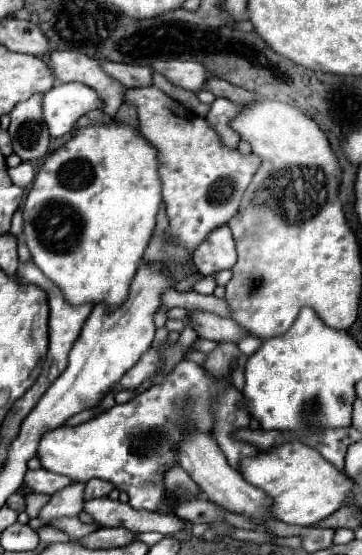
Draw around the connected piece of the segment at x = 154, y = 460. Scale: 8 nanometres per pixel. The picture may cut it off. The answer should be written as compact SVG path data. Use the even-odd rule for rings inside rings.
M181 361L171 375L165 379L165 383L155 385L147 391L143 391L137 399L127 401L123 405L115 405L109 411L81 423L81 425L61 425L57 429L47 431L37 449L37 457L41 461L41 467L69 477L71 481L83 481L87 483L89 479L107 479L115 483L119 491L125 491L129 495L129 505L133 509L147 509L155 511L161 501L163 501L163 487L161 487L161 477L163 473L177 463L177 443L181 437L185 437L185 429L189 425L197 425L199 431L213 431L213 415L211 415L211 395L213 391L221 389L221 383L211 379L205 369L197 363L191 361Z

